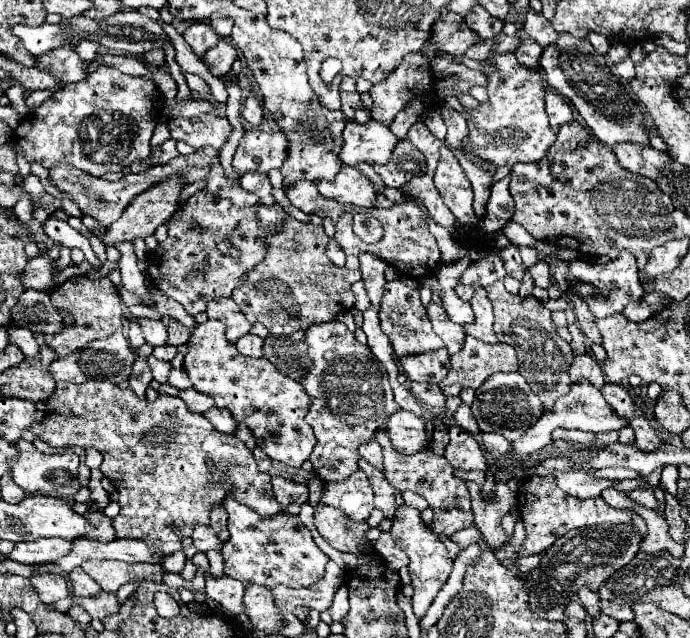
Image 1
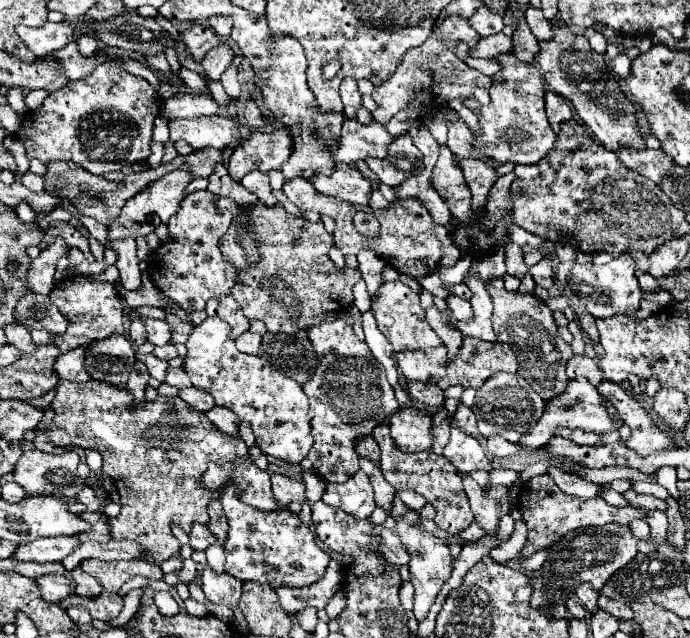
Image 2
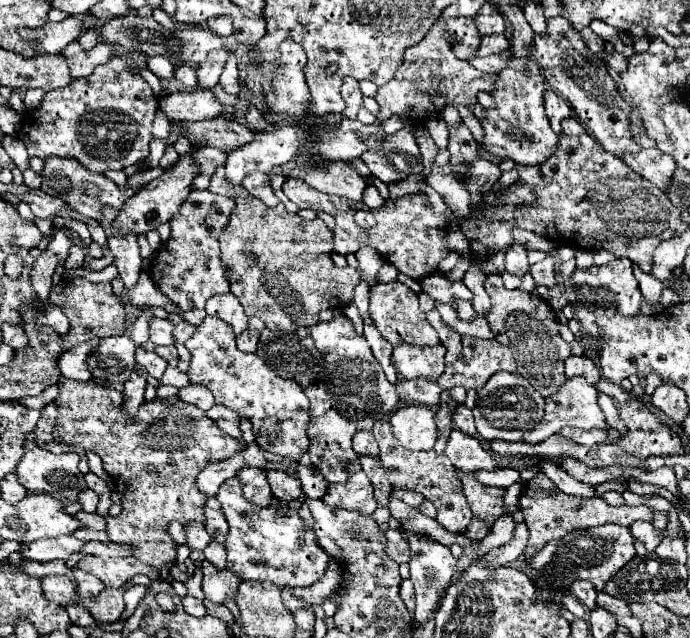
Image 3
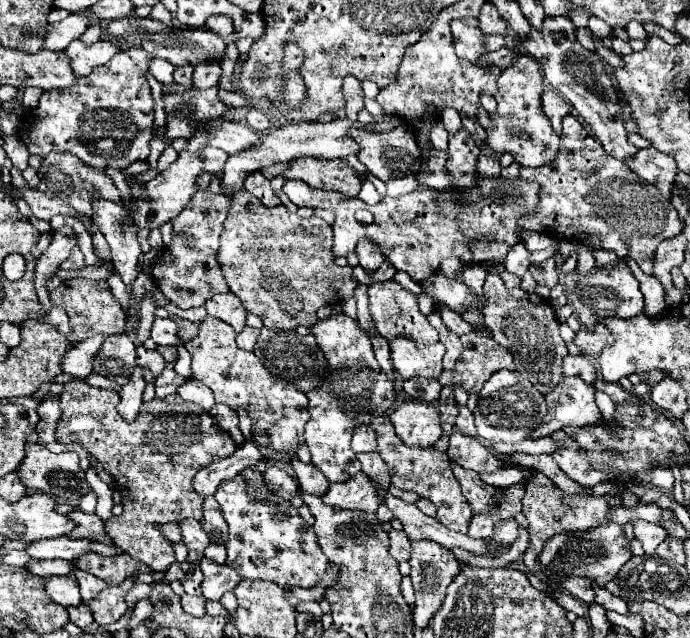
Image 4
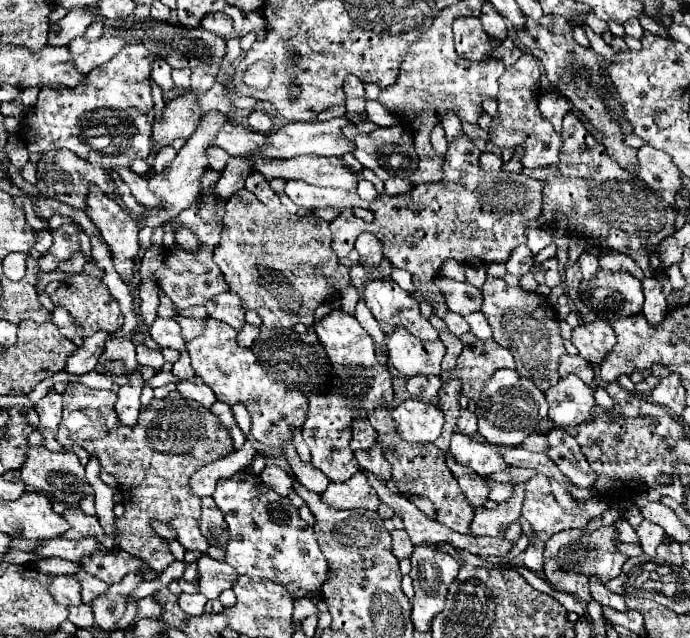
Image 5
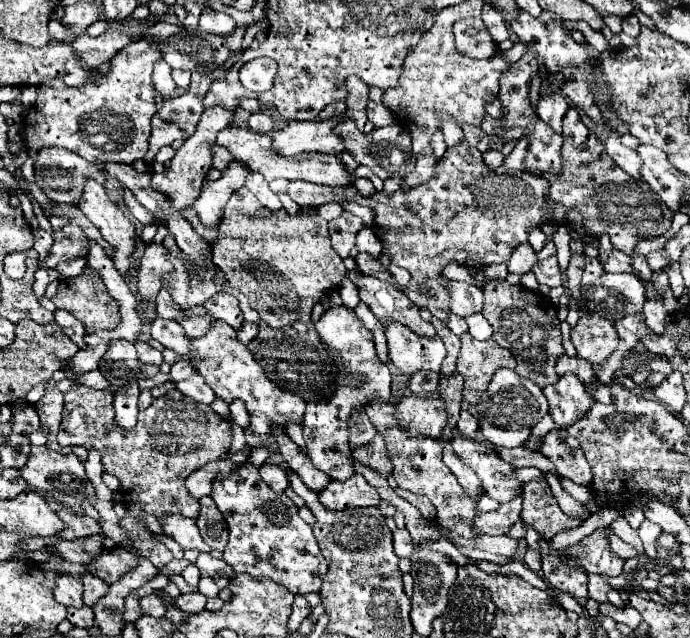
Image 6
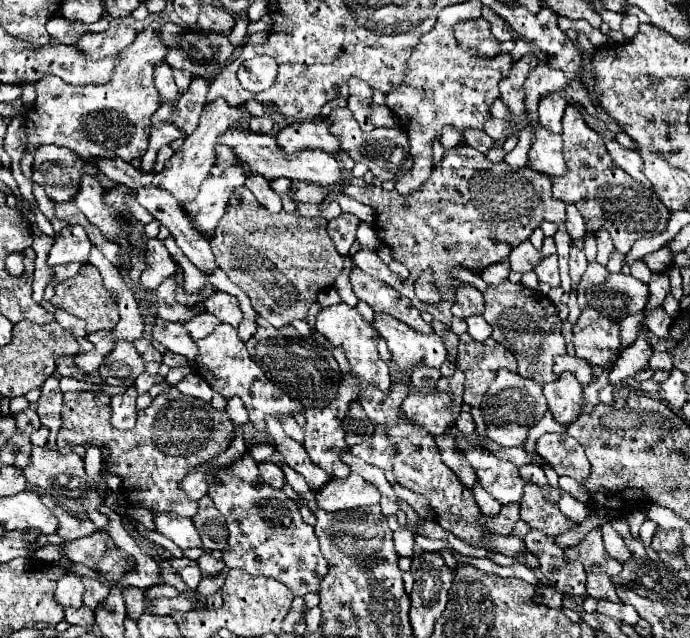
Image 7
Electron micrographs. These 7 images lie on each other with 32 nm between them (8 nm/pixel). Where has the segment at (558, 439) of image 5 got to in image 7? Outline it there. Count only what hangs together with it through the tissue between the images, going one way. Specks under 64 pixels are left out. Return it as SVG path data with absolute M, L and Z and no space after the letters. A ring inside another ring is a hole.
M568 432L544 434L536 444L536 452L544 454L558 476L570 476L576 482L582 482L590 476L590 462L584 454L584 448Z

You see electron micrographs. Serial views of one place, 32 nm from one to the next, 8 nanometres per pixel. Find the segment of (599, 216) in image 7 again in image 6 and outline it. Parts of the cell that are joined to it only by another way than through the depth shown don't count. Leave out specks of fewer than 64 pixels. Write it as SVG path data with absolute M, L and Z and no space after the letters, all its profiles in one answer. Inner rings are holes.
M570 108L564 116L562 136L562 172L534 172L550 182L550 204L562 204L566 210L576 208L588 236L596 238L608 234L612 246L628 256L634 256L634 248L640 240L652 240L670 230L674 212L648 188L646 182L642 186L604 152L604 144L584 126L574 108Z

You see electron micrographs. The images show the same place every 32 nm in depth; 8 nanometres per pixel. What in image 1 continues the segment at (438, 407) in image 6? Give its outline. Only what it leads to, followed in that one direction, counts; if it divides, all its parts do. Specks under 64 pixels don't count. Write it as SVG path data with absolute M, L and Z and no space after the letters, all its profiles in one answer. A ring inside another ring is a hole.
M400 410L390 416L386 432L388 432L388 438L394 446L394 450L400 454L420 452L424 446L424 440L426 440L422 420L406 410Z

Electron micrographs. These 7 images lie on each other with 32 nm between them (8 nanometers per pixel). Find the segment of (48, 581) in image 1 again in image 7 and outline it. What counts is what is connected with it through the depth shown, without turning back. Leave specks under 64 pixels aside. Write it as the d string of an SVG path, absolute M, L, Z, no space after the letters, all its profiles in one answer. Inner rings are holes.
M64 574L58 580L58 588L56 588L54 596L62 606L80 608L82 606L82 596L84 596L84 584L76 574Z

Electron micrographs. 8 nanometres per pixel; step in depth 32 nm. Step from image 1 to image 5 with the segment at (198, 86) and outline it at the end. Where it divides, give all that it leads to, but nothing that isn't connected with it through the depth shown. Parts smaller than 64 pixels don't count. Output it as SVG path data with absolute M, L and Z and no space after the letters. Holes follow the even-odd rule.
M182 68L182 70L174 70L172 72L172 78L174 78L174 84L180 86L180 88L190 88L190 70L188 68Z

